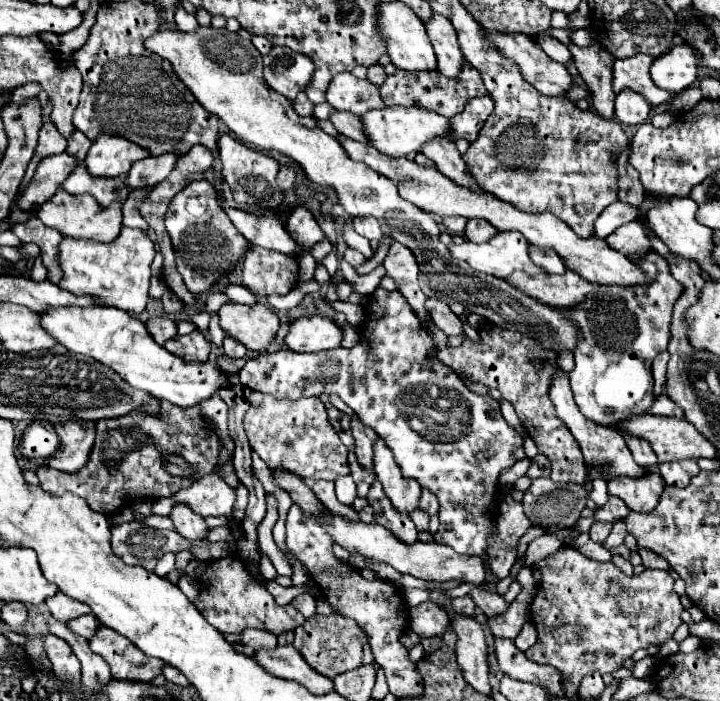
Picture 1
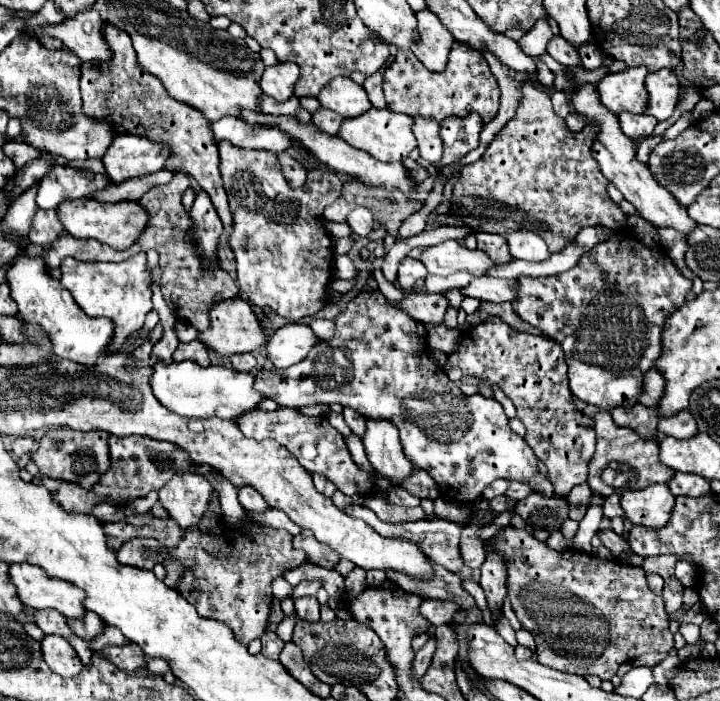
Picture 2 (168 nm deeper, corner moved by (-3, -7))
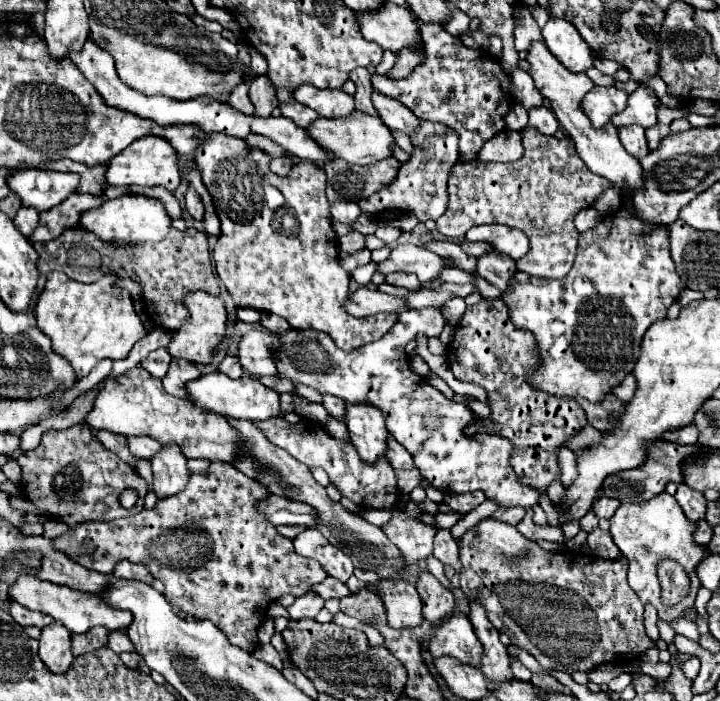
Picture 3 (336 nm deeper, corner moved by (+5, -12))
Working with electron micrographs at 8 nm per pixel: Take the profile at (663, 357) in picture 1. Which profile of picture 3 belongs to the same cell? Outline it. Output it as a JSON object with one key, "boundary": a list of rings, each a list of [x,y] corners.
{"boundary":[[[627,374],[625,380],[611,390],[611,394],[615,394],[615,396],[617,396],[619,400],[623,400],[623,402],[627,402],[627,400],[633,396],[633,392],[635,392],[635,378],[633,378],[631,374]]]}

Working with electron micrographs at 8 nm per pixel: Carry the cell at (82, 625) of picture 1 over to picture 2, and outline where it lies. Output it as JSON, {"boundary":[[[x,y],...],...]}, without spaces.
{"boundary":[[[105,625],[105,631],[101,635],[97,635],[97,639],[93,639],[93,643],[89,643],[89,647],[93,651],[99,651],[105,645],[123,645],[123,643],[127,643],[125,635],[121,635],[121,631],[117,631],[117,627]]]}

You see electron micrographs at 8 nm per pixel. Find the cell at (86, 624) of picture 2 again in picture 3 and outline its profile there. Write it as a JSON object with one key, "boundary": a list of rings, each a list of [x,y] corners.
{"boundary":[[[101,626],[91,628],[85,634],[73,634],[73,656],[81,656],[85,652],[91,652],[91,650],[105,646],[107,636],[109,636],[109,632]]]}

